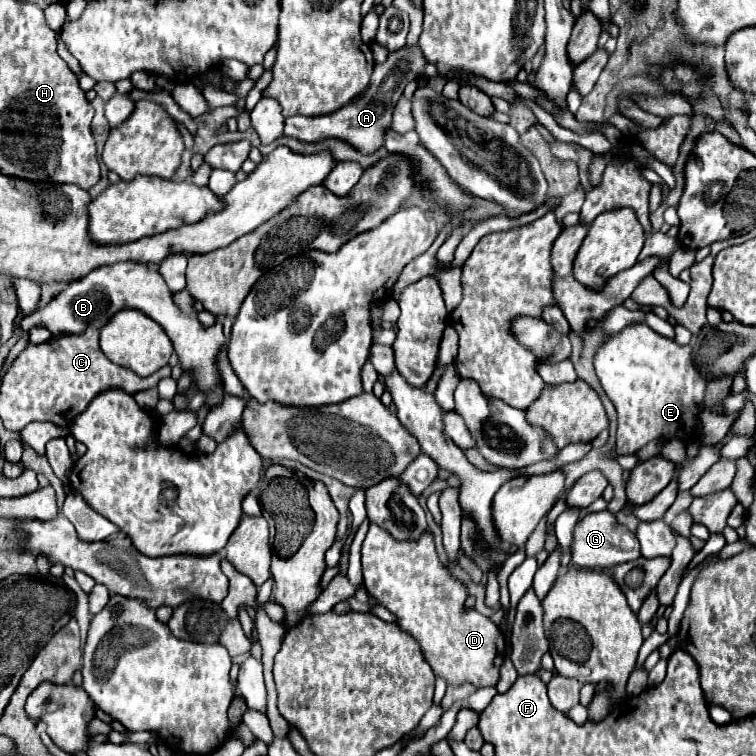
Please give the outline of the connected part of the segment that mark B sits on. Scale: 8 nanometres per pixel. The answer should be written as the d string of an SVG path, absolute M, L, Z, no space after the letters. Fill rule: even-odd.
M117 262L117 264L109 264L109 266L99 266L93 272L89 272L87 276L69 282L69 286L63 292L59 292L51 304L57 304L55 312L51 308L43 308L43 310L37 310L37 312L25 316L23 322L33 322L33 328L47 328L53 336L61 336L61 334L85 332L85 328L101 328L107 324L107 320L115 312L119 312L123 308L135 308L135 310L145 312L149 318L153 318L157 324L161 324L161 328L171 338L183 370L195 372L195 382L199 386L199 390L211 392L205 404L215 406L221 402L223 392L215 392L215 386L221 382L221 378L217 374L215 356L217 356L219 348L225 344L223 326L217 320L215 326L205 330L205 328L201 328L199 320L183 316L179 312L179 308L175 306L173 294L169 292L169 288L167 288L165 280L161 278L161 274L157 272L157 268L151 268L141 262Z

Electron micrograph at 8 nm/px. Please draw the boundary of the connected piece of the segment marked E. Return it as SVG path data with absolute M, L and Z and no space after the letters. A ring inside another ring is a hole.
M629 324L621 332L607 336L605 342L595 352L595 370L601 386L609 400L615 404L619 426L617 426L617 452L635 454L651 440L687 440L697 426L699 410L705 406L705 378L697 372L691 362L691 348L679 346L675 340L657 336L647 324Z

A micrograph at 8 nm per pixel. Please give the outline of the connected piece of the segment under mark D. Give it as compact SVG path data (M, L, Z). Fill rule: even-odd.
M371 524L361 554L367 592L395 614L401 630L419 642L423 658L435 676L443 678L449 686L473 684L481 688L497 684L499 668L505 660L505 638L487 616L465 606L469 596L467 586L451 574L447 564L441 564L431 530L415 542L403 542L393 540L389 532Z

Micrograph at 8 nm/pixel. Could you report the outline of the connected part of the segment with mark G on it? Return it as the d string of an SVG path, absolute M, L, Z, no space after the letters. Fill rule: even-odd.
M609 510L587 514L583 520L577 522L573 530L573 544L571 544L571 562L581 568L613 568L617 564L637 560L641 556L637 548L637 538L631 530L617 524L615 514L611 518Z

